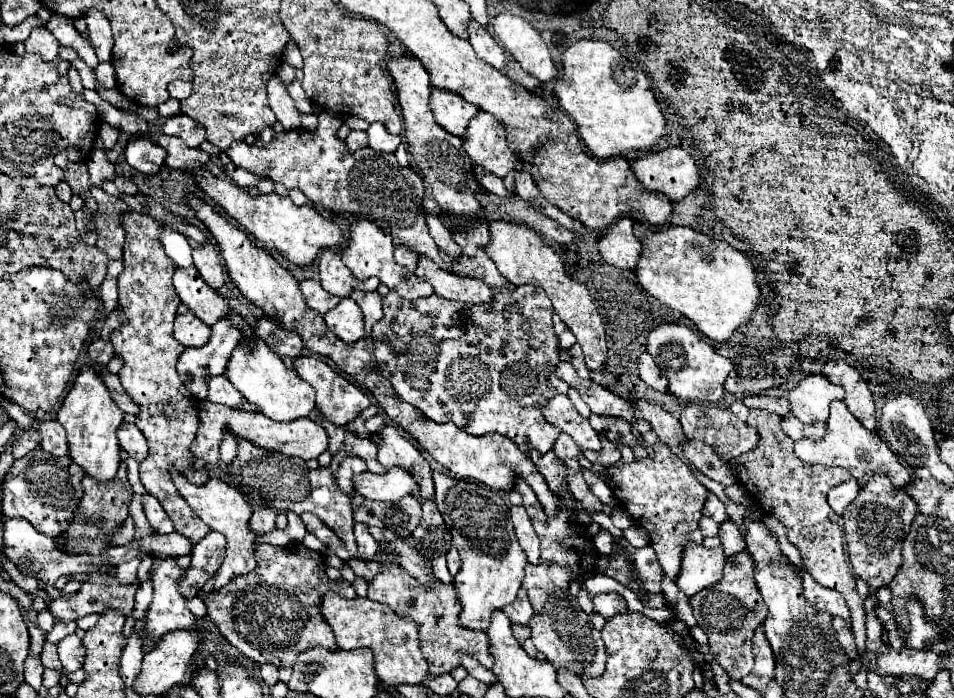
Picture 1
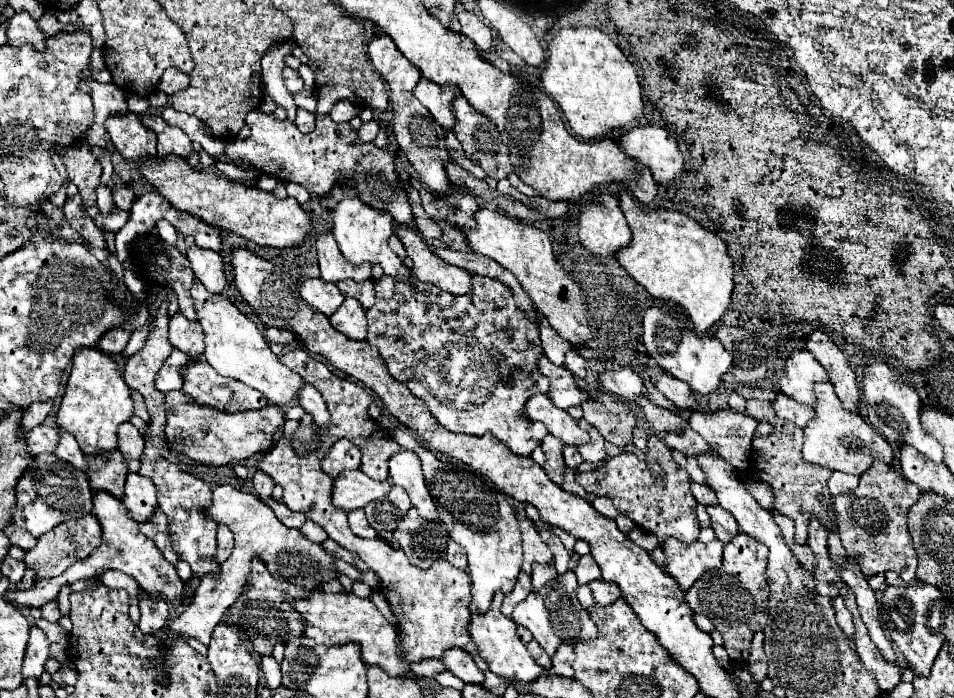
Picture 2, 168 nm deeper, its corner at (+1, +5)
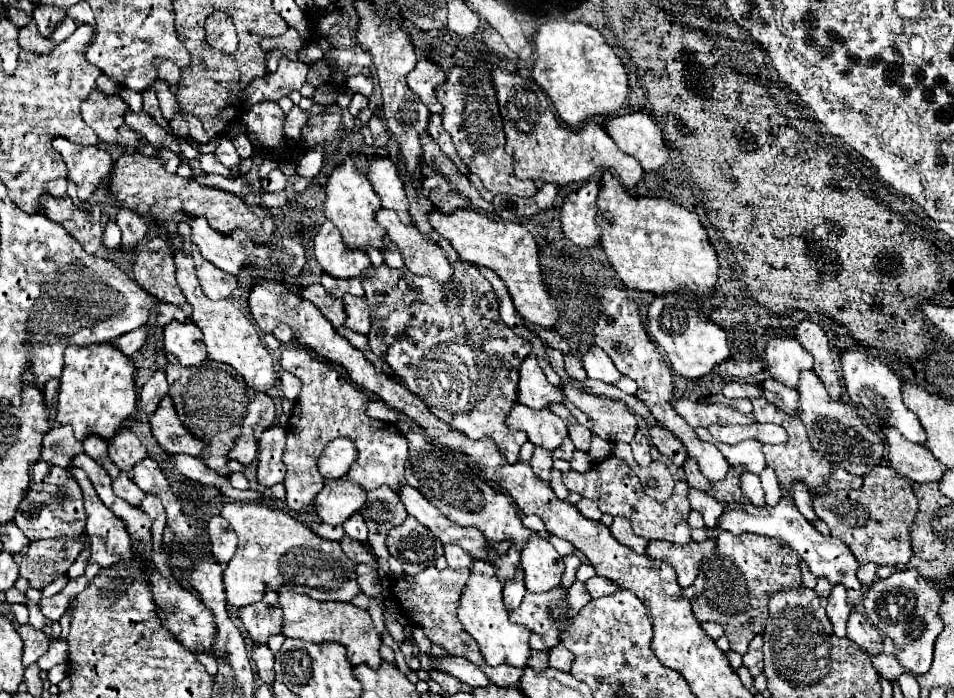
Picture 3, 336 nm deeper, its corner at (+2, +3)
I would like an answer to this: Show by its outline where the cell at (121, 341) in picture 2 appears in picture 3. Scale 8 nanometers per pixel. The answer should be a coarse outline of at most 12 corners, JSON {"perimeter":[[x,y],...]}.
{"perimeter":[[148,330],[114,338],[112,346],[132,356],[146,342]]}

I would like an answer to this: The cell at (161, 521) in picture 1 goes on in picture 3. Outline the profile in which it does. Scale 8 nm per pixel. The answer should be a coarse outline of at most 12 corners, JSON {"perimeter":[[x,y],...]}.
{"perimeter":[[124,472],[114,480],[114,494],[130,506],[144,500],[142,492]]}

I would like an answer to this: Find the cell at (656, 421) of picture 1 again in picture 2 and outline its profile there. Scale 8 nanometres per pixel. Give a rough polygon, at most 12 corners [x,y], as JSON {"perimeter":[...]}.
{"perimeter":[[631,368],[605,370],[605,392],[633,404],[643,396],[643,382]]}

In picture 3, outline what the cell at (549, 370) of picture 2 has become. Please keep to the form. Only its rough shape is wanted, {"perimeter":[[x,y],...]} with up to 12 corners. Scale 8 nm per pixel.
{"perimeter":[[530,354],[520,366],[518,402],[542,410],[564,402]]}

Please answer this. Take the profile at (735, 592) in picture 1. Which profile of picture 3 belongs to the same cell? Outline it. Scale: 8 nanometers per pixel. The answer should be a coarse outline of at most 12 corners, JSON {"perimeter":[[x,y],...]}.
{"perimeter":[[718,534],[690,588],[698,622],[746,654],[768,598],[800,586],[778,538]]}

